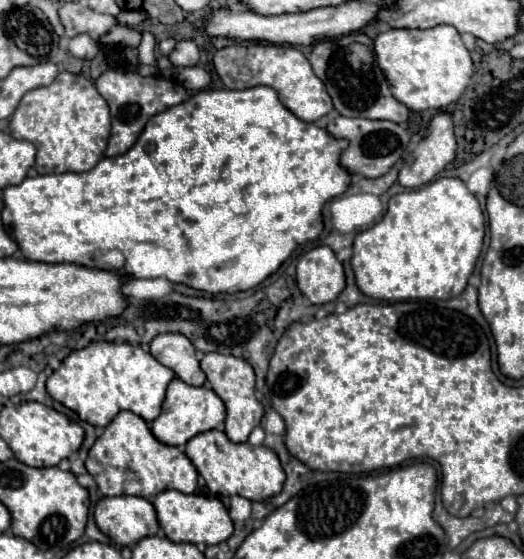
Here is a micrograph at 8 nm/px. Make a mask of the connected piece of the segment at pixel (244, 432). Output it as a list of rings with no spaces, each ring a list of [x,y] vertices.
[[[210,352],[210,354],[204,354],[204,358],[200,360],[200,368],[206,374],[210,388],[222,398],[222,402],[226,406],[226,422],[224,422],[226,436],[232,442],[246,442],[252,428],[256,428],[264,416],[264,408],[254,396],[254,370],[252,370],[252,366],[244,358]]]

